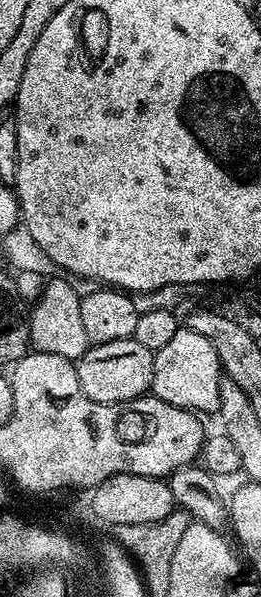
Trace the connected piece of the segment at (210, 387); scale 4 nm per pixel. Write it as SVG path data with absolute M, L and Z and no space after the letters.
M179 329L165 347L153 355L152 397L194 412L198 416L217 412L220 408L220 388L223 367L211 340L199 332Z

